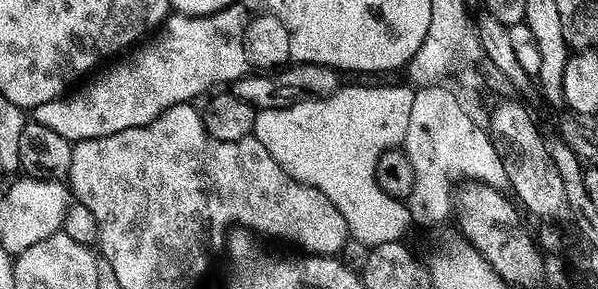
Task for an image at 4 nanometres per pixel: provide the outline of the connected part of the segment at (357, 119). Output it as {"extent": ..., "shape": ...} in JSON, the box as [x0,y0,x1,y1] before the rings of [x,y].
{"extent":[252,84,414,247],"shape":[[[409,84],[405,86],[345,86],[342,85],[331,96],[326,98],[305,98],[302,102],[296,102],[290,106],[283,108],[267,108],[266,110],[257,111],[255,116],[255,128],[252,137],[259,140],[259,144],[263,144],[263,148],[267,148],[267,152],[271,152],[271,156],[275,156],[275,160],[279,160],[279,168],[287,171],[292,178],[299,180],[303,184],[307,184],[311,188],[319,188],[319,192],[323,192],[323,196],[327,196],[327,200],[331,200],[331,204],[335,204],[335,208],[339,208],[339,213],[343,215],[343,220],[347,220],[349,225],[349,237],[359,240],[367,247],[382,246],[388,242],[402,241],[406,236],[405,233],[411,228],[409,210],[404,201],[387,196],[387,192],[383,192],[383,188],[379,188],[379,184],[375,180],[375,164],[379,164],[379,156],[383,156],[383,152],[398,149],[402,145],[404,136],[407,133],[407,123],[410,119],[411,102],[414,93],[414,87]]]}

